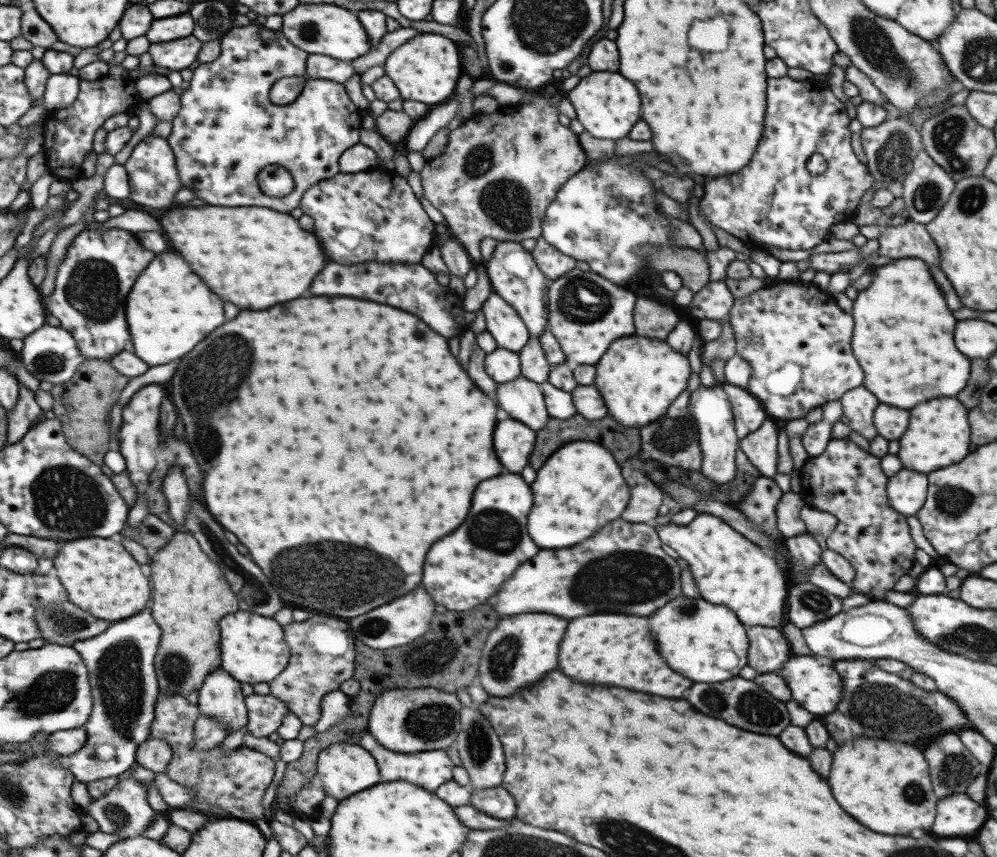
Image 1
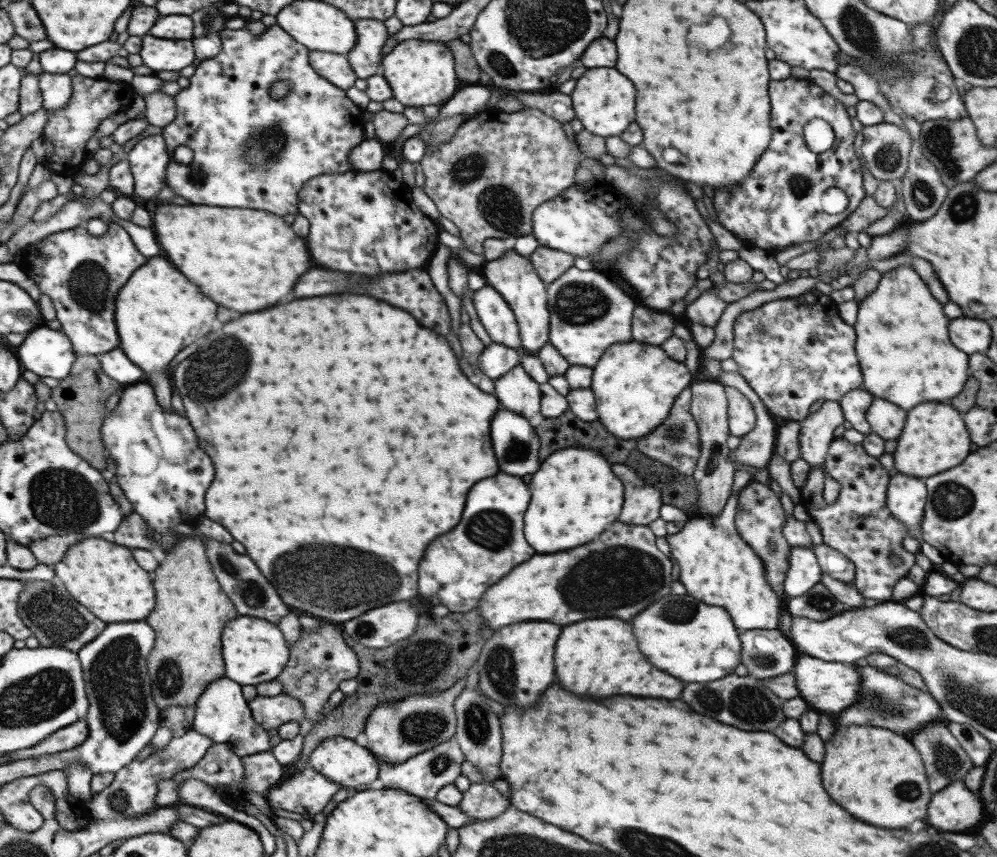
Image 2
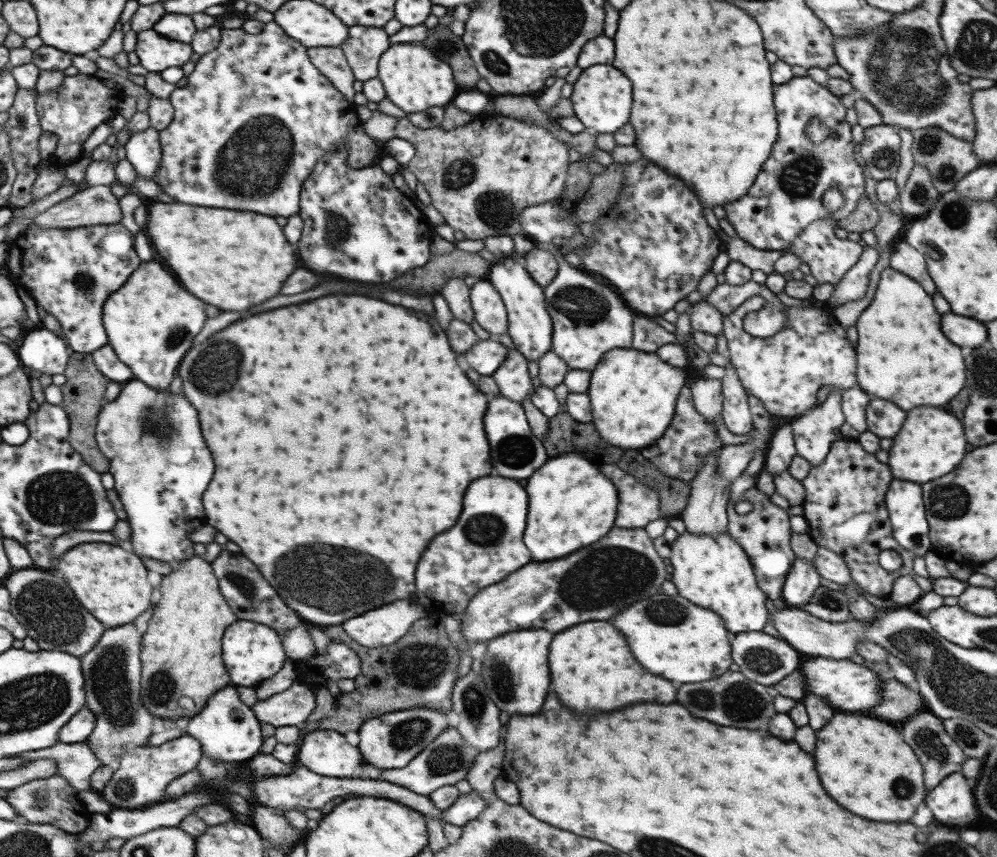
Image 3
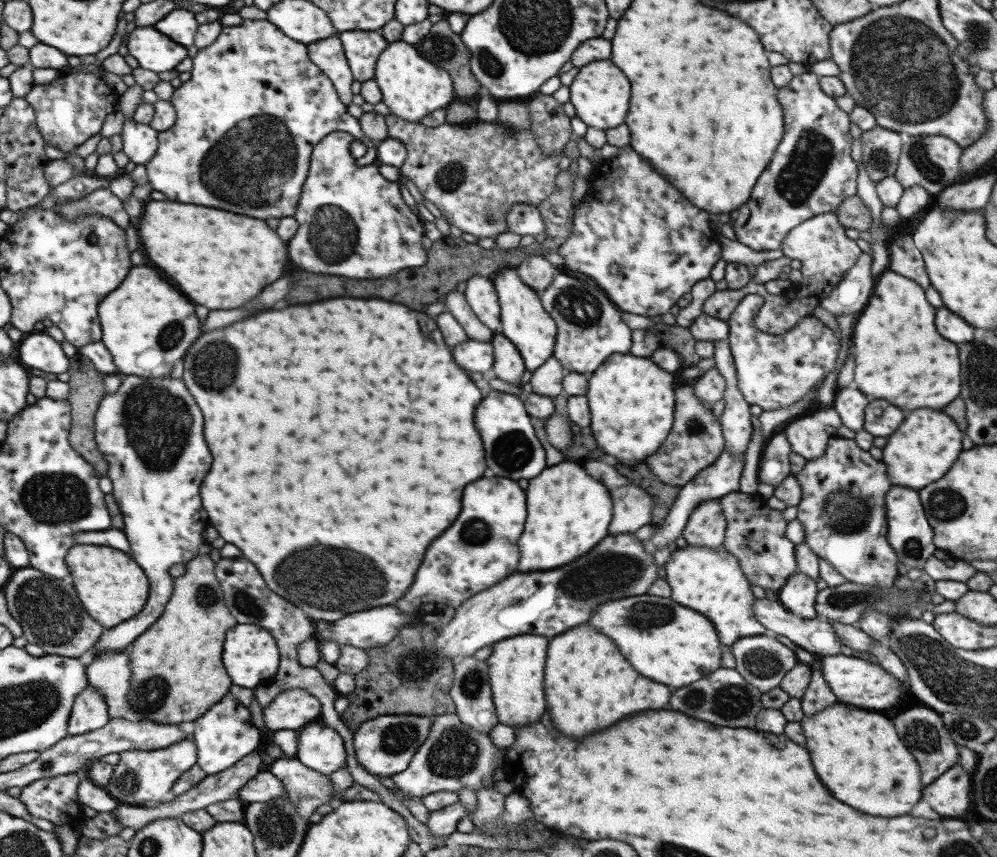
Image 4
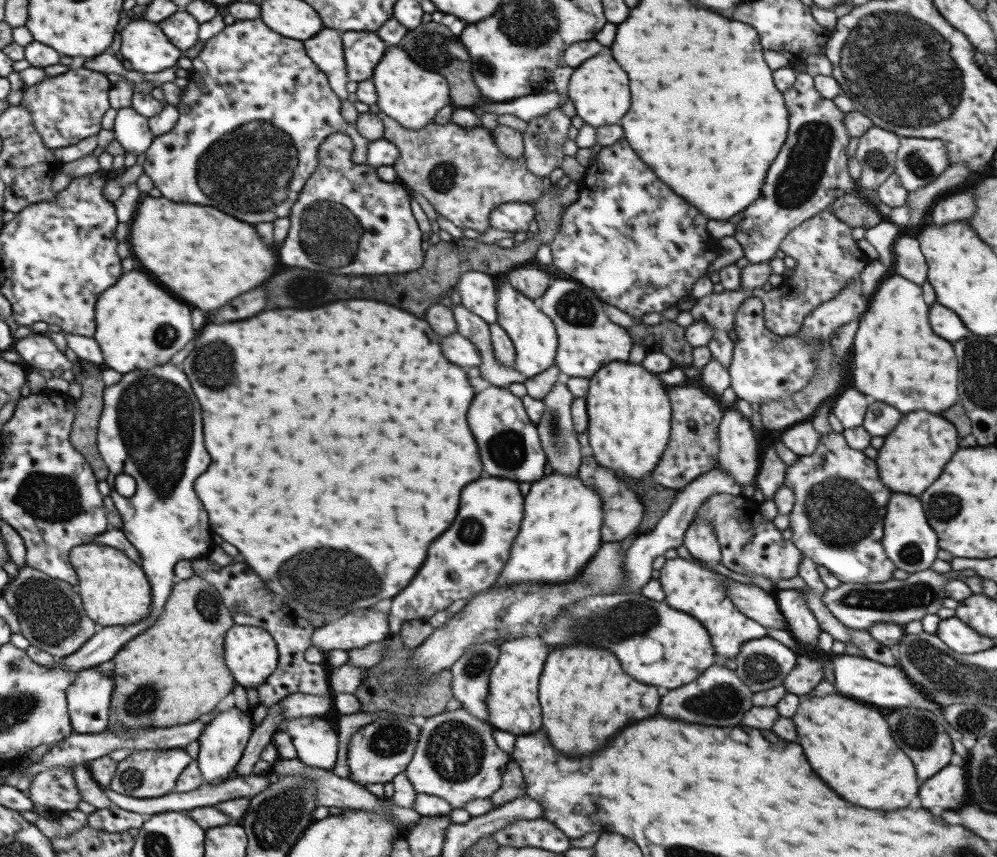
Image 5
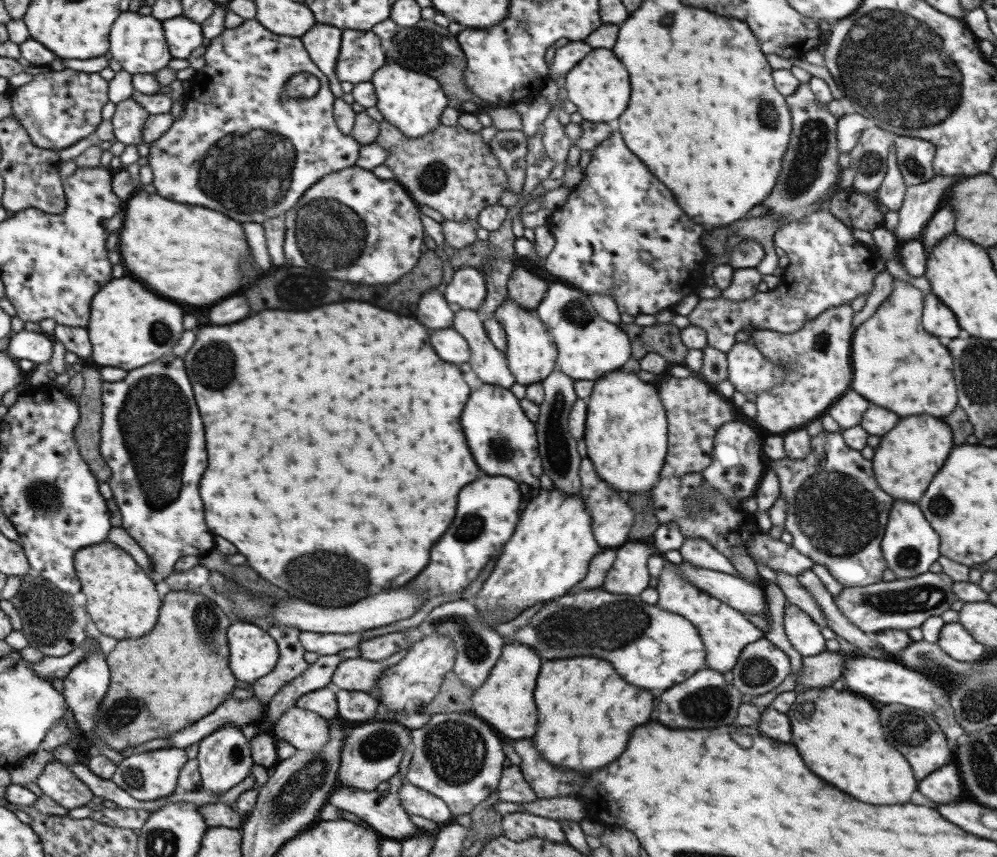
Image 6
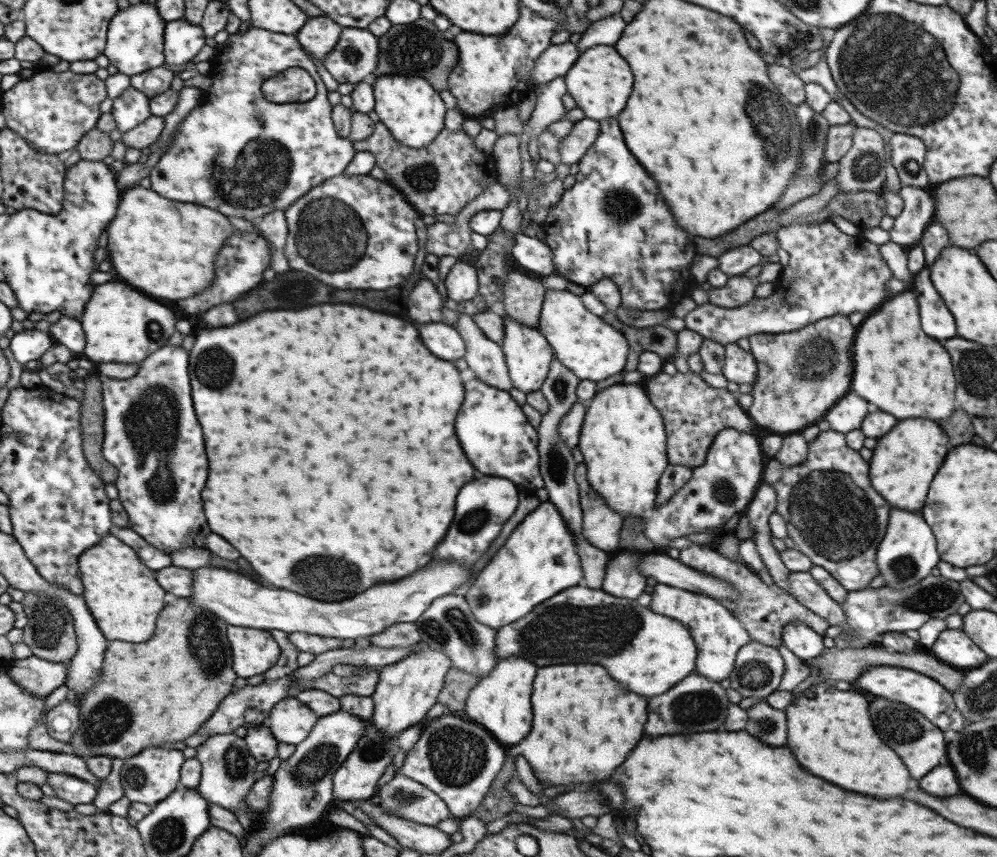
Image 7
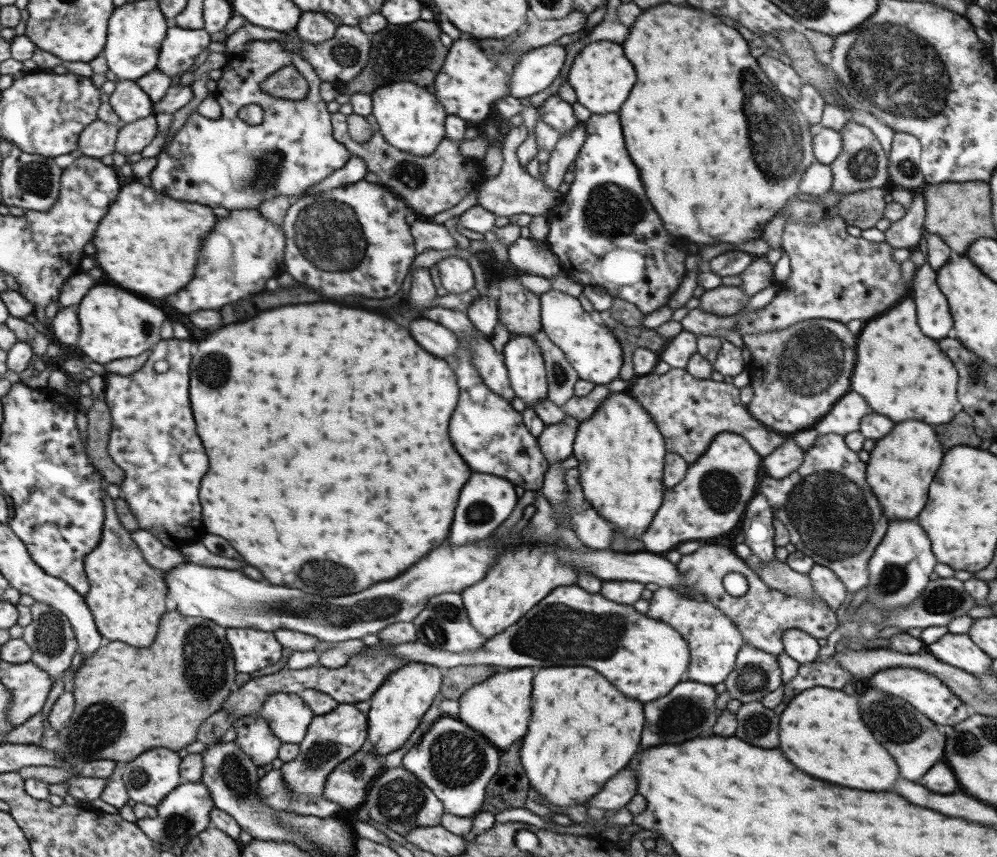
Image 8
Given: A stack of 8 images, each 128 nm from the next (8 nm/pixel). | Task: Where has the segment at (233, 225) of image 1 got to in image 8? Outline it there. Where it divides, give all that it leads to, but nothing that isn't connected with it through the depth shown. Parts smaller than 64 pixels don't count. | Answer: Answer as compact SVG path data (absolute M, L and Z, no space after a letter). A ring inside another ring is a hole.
M134 180L119 190L115 202L107 208L103 220L99 220L95 236L91 238L91 244L95 248L93 260L97 262L97 268L101 268L101 272L117 286L151 298L163 298L187 284L195 266L195 256L201 238L211 230L211 226L213 226L213 212L209 208L201 204L187 204L171 200L167 196L159 196L157 192L153 192L152 187Z

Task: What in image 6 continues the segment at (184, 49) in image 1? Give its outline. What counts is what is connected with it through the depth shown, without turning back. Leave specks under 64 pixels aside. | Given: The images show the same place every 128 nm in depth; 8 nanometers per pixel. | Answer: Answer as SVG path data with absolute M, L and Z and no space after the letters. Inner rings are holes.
M145 9L135 12L123 11L115 18L109 32L109 54L112 60L119 63L121 70L131 75L154 73L167 66L167 62L171 60L161 21L153 18Z

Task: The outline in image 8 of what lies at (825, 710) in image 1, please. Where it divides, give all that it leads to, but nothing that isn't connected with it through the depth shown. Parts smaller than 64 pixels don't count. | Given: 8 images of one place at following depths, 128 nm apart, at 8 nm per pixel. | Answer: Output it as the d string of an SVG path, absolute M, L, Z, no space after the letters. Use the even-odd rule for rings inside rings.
M887 668L887 670L881 670L869 680L869 686L877 688L877 690L883 690L883 692L889 692L897 698L903 698L913 708L921 710L921 714L927 716L935 724L947 724L947 726L952 727L967 717L966 704L963 704L955 694L947 690L947 686L939 682L935 676L927 674L927 672L919 672L919 669L916 668Z

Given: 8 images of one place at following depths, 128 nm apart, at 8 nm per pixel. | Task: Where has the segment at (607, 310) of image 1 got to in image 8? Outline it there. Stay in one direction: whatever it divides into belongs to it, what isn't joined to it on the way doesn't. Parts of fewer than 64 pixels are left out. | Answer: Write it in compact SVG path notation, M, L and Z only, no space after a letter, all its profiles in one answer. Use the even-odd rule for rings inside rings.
M550 289L539 295L539 304L541 332L561 349L579 379L606 385L618 377L622 354L619 340L609 328L593 322L577 298Z

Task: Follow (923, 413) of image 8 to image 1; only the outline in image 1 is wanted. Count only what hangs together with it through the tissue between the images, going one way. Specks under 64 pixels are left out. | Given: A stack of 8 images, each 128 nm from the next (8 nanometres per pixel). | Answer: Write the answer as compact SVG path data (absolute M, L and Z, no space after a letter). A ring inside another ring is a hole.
M901 258L891 260L877 261L873 266L873 280L867 288L857 291L856 298L852 301L851 316L853 318L852 338L851 338L851 352L855 357L855 360L859 362L859 366L863 368L863 374L865 374L865 380L863 380L863 386L879 400L879 402L885 402L889 406L895 406L895 408L903 408L903 410L911 410L915 404L919 402L925 402L925 400L931 400L931 398L939 398L939 396L955 396L967 382L969 376L969 362L963 354L959 354L953 346L953 326L955 326L955 318L951 316L951 312L947 310L937 286L933 284L933 278L931 278L931 272L929 272L928 266L920 258Z

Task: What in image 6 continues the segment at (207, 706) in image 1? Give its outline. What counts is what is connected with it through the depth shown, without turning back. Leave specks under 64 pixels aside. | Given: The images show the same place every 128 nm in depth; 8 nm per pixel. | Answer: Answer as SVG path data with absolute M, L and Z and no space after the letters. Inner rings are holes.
M234 725L217 728L199 740L197 746L196 759L200 774L200 787L203 790L222 795L250 774L249 769L254 762L250 755L248 740L243 736L241 728Z

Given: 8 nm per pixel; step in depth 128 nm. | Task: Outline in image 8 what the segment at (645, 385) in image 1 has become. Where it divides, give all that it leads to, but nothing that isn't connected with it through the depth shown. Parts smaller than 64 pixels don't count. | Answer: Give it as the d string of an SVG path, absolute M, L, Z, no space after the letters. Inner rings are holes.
M609 394L599 408L587 418L581 420L575 431L572 455L578 460L579 486L585 500L595 508L597 514L607 520L615 533L621 533L627 538L639 538L647 526L651 524L655 512L662 506L664 491L662 481L664 448L663 436L652 422L649 412L641 408L628 394Z

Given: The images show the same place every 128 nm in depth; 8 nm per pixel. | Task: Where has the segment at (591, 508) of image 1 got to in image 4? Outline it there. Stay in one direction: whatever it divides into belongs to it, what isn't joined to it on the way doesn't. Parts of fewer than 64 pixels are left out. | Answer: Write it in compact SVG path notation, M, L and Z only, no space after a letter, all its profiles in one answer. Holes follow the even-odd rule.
M562 460L543 468L535 478L528 479L525 502L527 518L523 534L517 540L519 559L515 572L553 570L563 564L569 564L583 552L589 552L608 534L607 526L611 518L609 494L577 464Z

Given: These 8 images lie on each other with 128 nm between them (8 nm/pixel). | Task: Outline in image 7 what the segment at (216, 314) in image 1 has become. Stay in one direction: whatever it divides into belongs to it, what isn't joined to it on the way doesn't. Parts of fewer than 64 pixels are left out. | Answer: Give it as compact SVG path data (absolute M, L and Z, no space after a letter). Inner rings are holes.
M119 282L95 286L79 322L87 340L83 356L96 363L139 364L145 356L167 344L167 338L175 330L175 318L169 308L141 296L127 284Z

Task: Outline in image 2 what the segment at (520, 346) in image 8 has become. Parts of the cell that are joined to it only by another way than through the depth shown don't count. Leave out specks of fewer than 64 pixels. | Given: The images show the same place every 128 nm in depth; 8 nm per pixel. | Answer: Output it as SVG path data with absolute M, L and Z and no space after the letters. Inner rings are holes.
M509 249L499 258L486 261L480 267L480 273L484 281L494 288L508 304L513 312L517 328L519 328L519 342L524 350L536 352L548 342L549 311L546 303L546 283L535 274L528 257L521 256L513 249Z

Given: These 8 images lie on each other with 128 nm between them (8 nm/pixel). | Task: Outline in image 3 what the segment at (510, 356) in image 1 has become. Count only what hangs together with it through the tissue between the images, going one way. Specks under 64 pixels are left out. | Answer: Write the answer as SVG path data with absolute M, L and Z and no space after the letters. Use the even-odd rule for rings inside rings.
M494 338L479 340L469 347L467 352L463 352L463 358L469 364L469 368L481 376L490 376L496 372L505 360L505 355L507 348Z

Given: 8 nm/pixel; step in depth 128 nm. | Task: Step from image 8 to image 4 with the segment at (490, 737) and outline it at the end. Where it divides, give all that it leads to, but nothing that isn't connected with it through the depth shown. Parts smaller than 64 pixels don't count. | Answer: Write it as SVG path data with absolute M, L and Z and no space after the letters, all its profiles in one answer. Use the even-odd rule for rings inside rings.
M513 636L493 644L493 652L485 660L488 683L497 723L509 726L527 726L539 720L545 708L543 700L543 666L547 640L543 636Z

